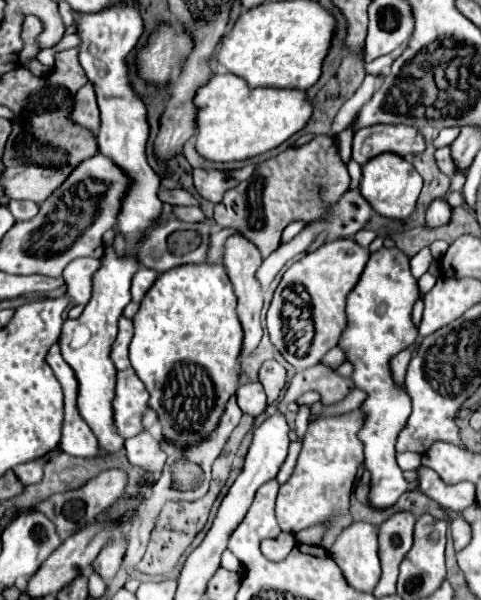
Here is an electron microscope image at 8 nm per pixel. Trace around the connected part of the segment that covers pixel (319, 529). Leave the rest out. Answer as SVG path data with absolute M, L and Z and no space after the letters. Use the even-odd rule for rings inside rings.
M314 526L314 528L308 528L308 530L298 532L296 534L296 540L298 542L304 542L304 544L320 544L322 534L324 534L324 526Z

